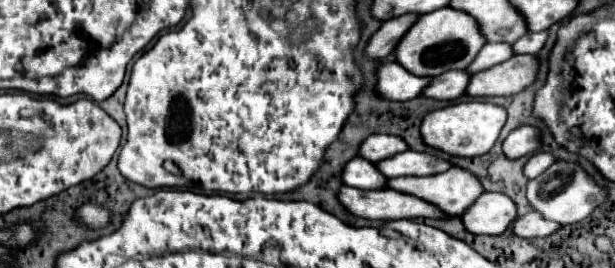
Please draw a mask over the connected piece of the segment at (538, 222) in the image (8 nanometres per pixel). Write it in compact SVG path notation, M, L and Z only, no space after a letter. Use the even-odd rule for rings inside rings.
M536 210L528 212L526 216L520 216L514 222L514 232L516 236L522 238L534 238L534 236L550 236L552 232L556 232L560 226L558 222L550 222L546 218L542 218L542 214L538 214Z

